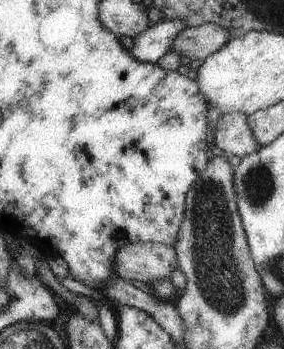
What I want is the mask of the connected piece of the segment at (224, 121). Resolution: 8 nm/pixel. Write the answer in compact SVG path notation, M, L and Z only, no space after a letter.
M229 112L221 115L217 121L214 134L215 145L222 149L225 155L238 155L240 158L256 152L259 147L253 132L250 131L248 116L241 112Z

